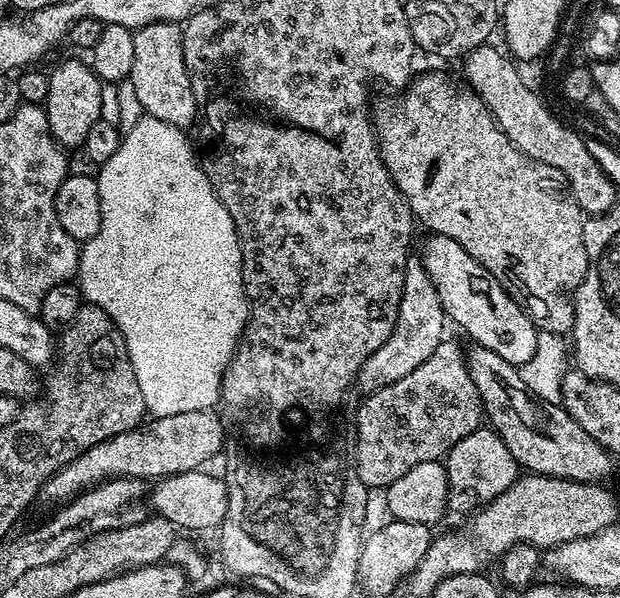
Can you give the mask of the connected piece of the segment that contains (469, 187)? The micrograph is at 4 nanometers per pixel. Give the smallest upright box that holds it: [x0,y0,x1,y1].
[373,71,587,336]

